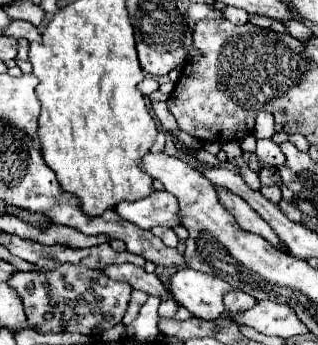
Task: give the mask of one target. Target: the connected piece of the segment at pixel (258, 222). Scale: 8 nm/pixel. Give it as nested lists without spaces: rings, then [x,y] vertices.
[[[217,189],[217,195],[219,195],[219,201],[221,205],[237,219],[239,227],[245,229],[245,231],[251,231],[255,235],[261,235],[265,241],[269,241],[273,247],[277,247],[279,251],[283,251],[283,243],[281,239],[277,237],[277,233],[271,229],[271,225],[265,223],[265,219],[255,213],[239,195],[233,195],[229,193],[227,189]]]

